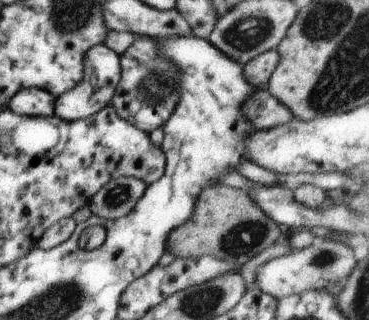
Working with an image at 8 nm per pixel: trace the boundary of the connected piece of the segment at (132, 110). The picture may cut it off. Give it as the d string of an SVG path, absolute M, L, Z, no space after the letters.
M139 35L120 56L121 76L110 103L119 118L150 133L169 120L180 99L179 74L171 62L159 54L159 44L153 37Z

